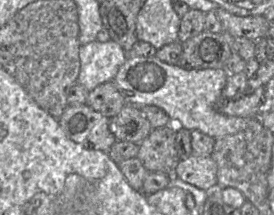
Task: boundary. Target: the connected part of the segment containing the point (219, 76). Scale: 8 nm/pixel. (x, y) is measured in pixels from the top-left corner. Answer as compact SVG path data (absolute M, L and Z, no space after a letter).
M127 55L112 81L123 95L126 104L141 107L156 105L171 119L171 124L189 131L198 130L213 138L236 134L244 130L253 118L228 116L218 111L228 72L224 69L185 69L169 65L155 56Z

